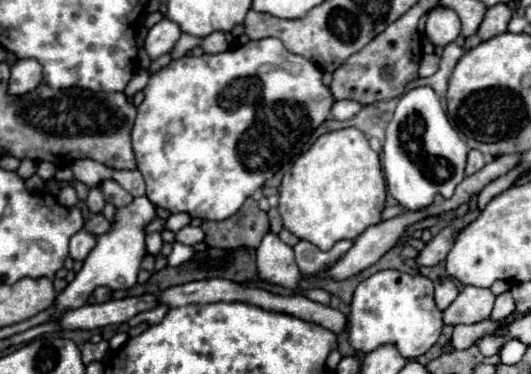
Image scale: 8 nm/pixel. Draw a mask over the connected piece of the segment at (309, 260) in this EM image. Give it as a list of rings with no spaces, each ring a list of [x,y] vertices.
[[[299,241],[299,243],[293,247],[297,265],[299,265],[299,269],[301,269],[303,275],[313,275],[313,273],[317,273],[317,271],[323,271],[323,269],[331,267],[331,265],[337,263],[349,249],[351,249],[351,241],[339,241],[339,243],[335,243],[329,251],[321,251],[321,249],[317,249],[313,243],[309,243],[309,241]]]

